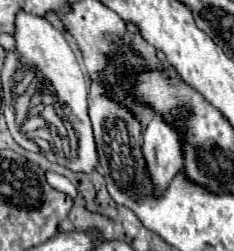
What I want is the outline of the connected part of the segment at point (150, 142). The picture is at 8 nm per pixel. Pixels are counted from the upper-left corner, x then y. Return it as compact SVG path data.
M159 115L143 131L143 159L149 171L149 179L153 179L153 187L157 191L165 191L173 181L173 175L183 167L183 151L179 143L179 133L163 123Z

